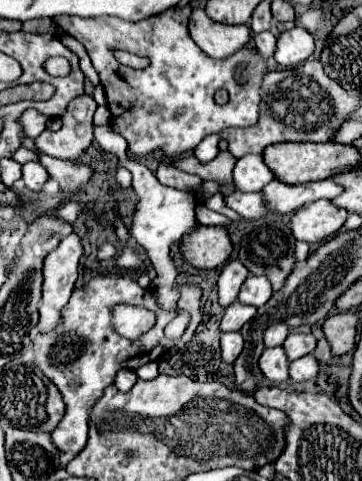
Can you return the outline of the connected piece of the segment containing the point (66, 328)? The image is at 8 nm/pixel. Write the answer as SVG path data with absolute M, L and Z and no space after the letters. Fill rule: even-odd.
M95 276L95 278L91 278L85 286L73 290L71 300L61 310L59 324L47 334L35 334L35 338L33 338L35 364L59 388L65 404L67 404L67 412L65 412L63 420L51 434L55 446L59 446L61 452L71 450L73 454L79 454L85 448L87 438L89 438L91 408L103 396L103 390L109 384L113 384L113 378L119 370L123 370L123 368L137 370L143 364L159 360L171 348L183 348L193 338L199 322L203 320L201 288L195 284L177 284L177 290L179 290L177 308L185 308L185 310L195 308L195 316L193 316L187 332L179 340L169 340L163 334L163 328L175 318L175 314L169 310L163 310L155 302L157 296L151 288L141 288L137 284L137 280L133 280L129 276L113 276L113 278ZM119 302L147 306L149 310L153 310L157 314L157 324L147 334L143 334L143 338L139 338L135 342L119 338L111 326L111 306L115 306Z

